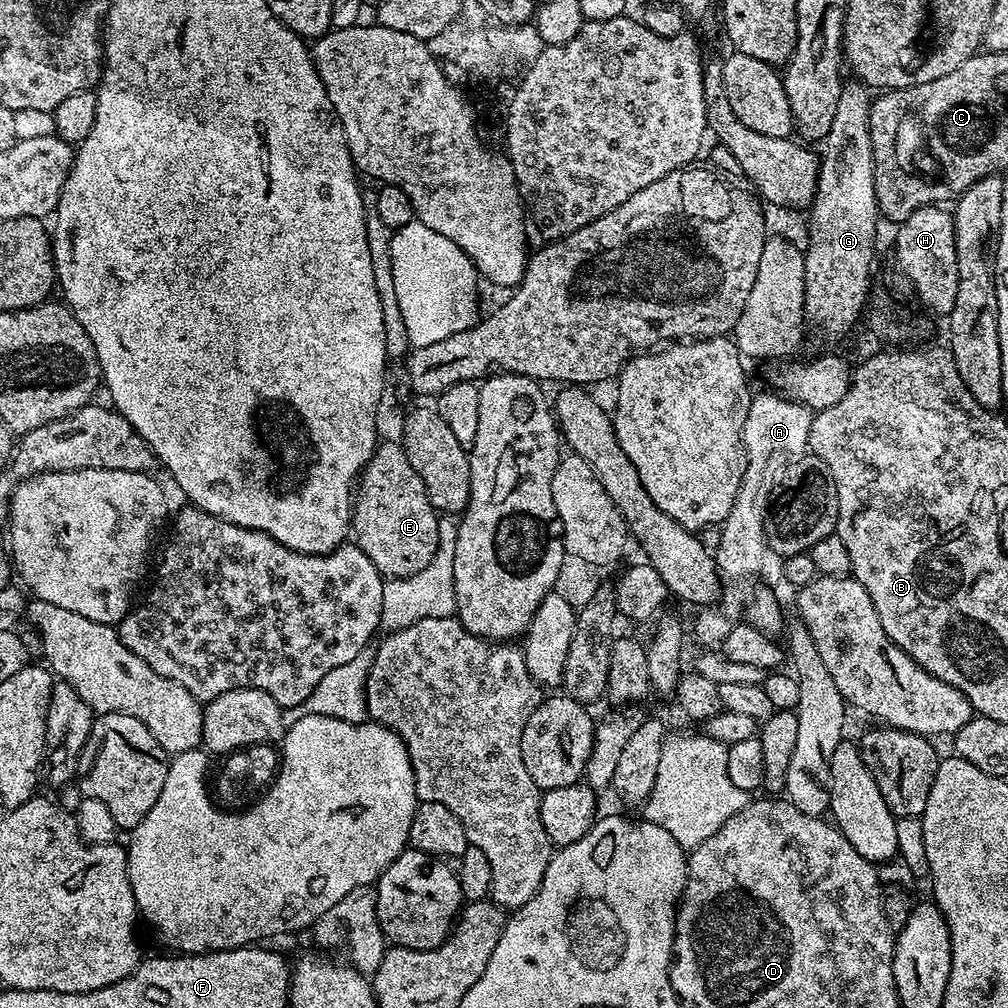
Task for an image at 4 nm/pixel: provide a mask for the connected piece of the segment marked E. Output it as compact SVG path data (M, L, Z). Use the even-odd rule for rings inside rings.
M381 443L372 455L372 461L364 467L362 479L354 492L354 515L350 525L354 533L355 543L374 562L380 575L393 580L401 580L407 576L418 574L418 570L426 570L434 558L440 545L440 520L438 512L428 500L426 486L418 471L414 470L404 449L399 443Z

